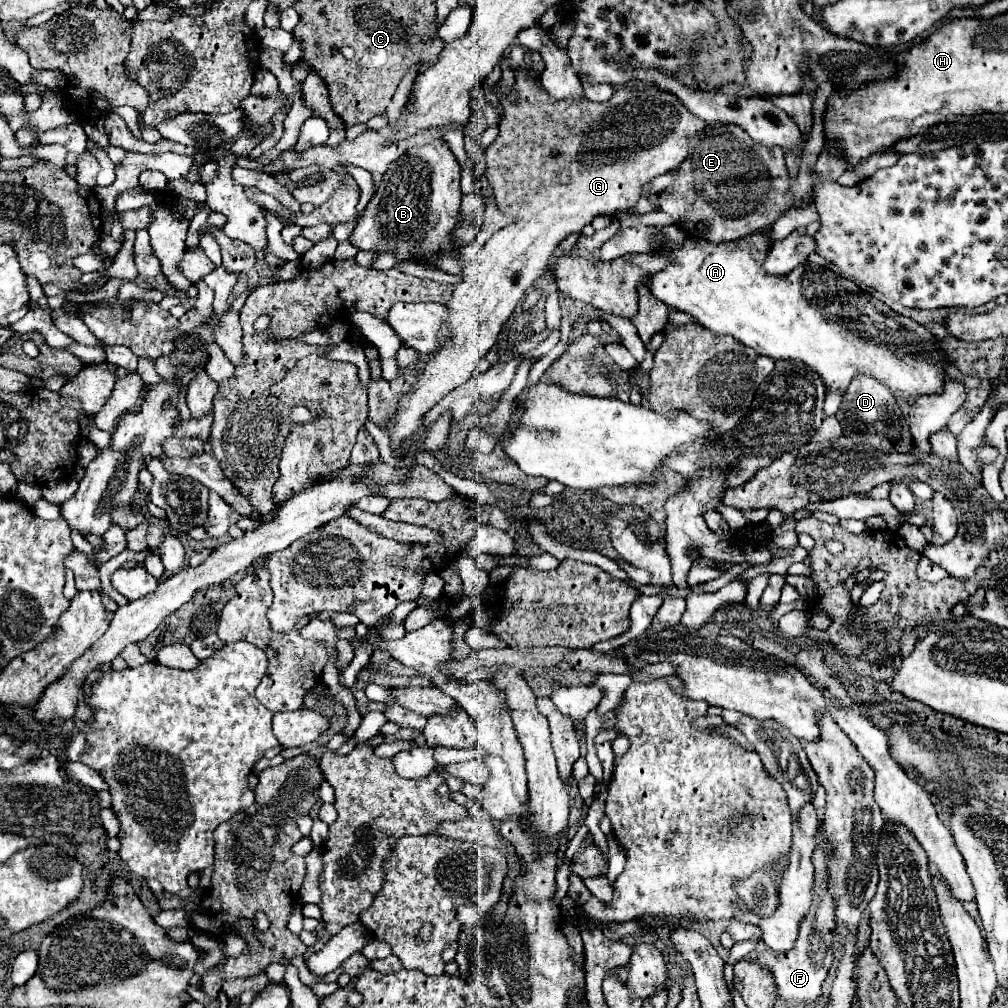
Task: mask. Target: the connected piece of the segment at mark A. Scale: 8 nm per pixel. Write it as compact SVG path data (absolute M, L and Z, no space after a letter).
M764 230L740 240L712 244L698 232L696 236L686 236L682 246L660 246L652 252L664 254L674 262L664 266L660 272L648 274L644 278L644 284L660 302L688 312L710 332L730 334L744 346L774 360L800 360L808 364L830 388L846 390L852 378L864 372L888 386L892 394L902 394L904 398L942 392L942 384L946 380L942 374L946 368L944 352L936 350L938 344L930 338L930 332L924 326L896 314L874 294L860 290L854 282L842 276L834 276L834 272L826 266L804 262L784 276L768 274L762 268L764 256L768 256L768 248L772 246L768 234L770 232Z

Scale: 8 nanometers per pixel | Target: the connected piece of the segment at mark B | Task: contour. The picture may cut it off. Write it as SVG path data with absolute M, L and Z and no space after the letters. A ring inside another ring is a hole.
M434 140L424 146L414 146L388 166L348 242L356 250L368 252L372 252L372 244L396 248L400 262L426 260L428 252L450 246L460 216L460 198L460 164L448 144ZM382 234L386 238L384 242L380 240Z

